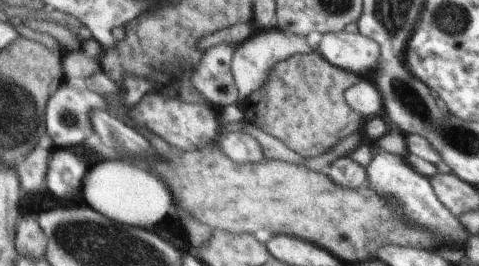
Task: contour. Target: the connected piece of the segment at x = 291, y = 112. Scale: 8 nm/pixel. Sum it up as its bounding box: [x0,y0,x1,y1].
[243,52,362,157]

